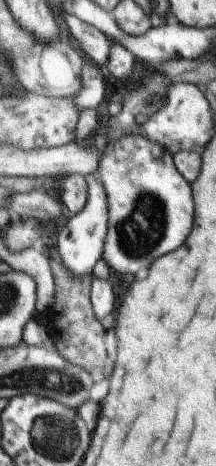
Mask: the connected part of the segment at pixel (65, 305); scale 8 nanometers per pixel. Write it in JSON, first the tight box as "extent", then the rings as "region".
{"extent":[51,245,108,383],"region":[[[57,245],[51,248],[51,262],[57,281],[54,327],[57,333],[54,335],[58,351],[73,364],[83,366],[90,370],[92,377],[96,377],[96,383],[106,381],[104,365],[108,361],[108,345],[106,345],[106,329],[97,316],[93,304],[93,289],[96,277],[92,274],[87,276],[76,275],[63,260],[63,255]]]}

